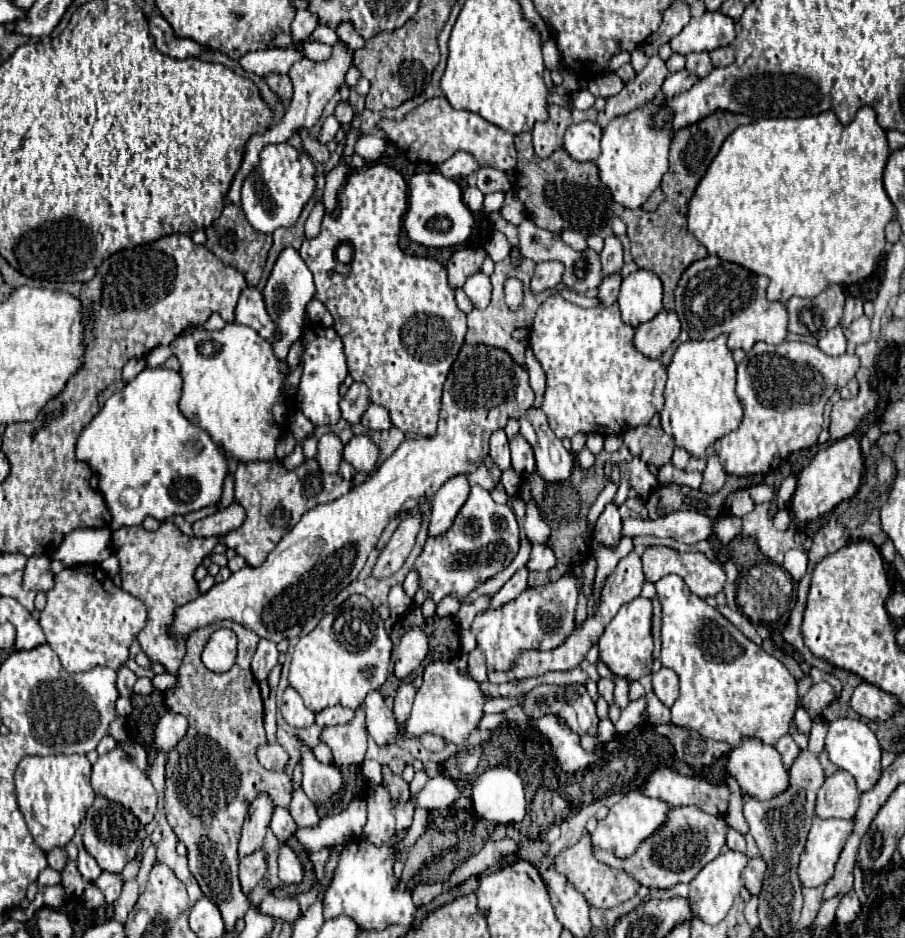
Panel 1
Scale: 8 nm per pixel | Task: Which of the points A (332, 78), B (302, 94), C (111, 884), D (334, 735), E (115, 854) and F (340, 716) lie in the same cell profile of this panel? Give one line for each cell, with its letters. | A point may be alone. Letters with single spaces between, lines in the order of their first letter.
A B
C
D
E
F

